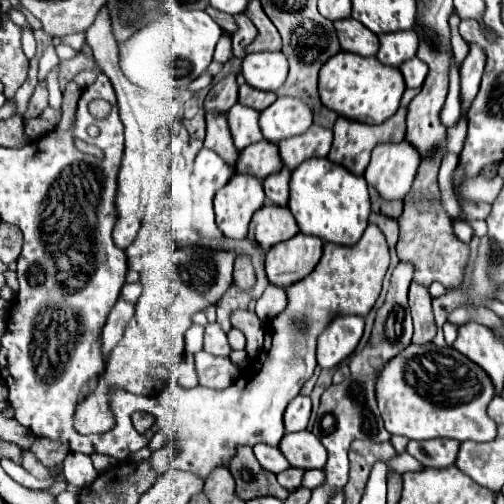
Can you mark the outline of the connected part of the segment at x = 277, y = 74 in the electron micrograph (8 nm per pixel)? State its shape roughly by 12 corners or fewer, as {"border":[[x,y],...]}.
{"border":[[282,52],[248,54],[244,80],[264,92],[288,76]]}

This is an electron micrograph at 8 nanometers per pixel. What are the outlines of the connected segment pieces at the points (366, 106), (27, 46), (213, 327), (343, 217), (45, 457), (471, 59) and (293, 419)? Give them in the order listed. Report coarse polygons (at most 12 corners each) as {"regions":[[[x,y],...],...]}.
{"regions":[[[342,50],[322,66],[322,104],[382,124],[406,86],[398,68]],[[22,30],[22,46],[28,58],[36,54],[36,40],[30,30]],[[215,322],[204,328],[204,350],[216,356],[232,352],[224,330]],[[328,158],[292,170],[302,234],[352,246],[368,226],[362,176]],[[36,438],[30,450],[48,468],[62,464],[68,444]],[[470,44],[460,70],[462,108],[468,110],[484,70],[484,50]],[[296,396],[284,414],[286,432],[308,426],[312,402]]]}

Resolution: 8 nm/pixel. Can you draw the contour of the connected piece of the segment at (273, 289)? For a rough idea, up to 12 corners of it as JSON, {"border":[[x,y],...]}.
{"border":[[274,284],[256,302],[262,322],[282,312],[284,290]]}

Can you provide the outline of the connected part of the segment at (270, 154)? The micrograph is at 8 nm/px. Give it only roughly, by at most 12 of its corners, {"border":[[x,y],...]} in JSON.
{"border":[[260,140],[244,148],[236,172],[264,180],[282,168],[278,146]]}

